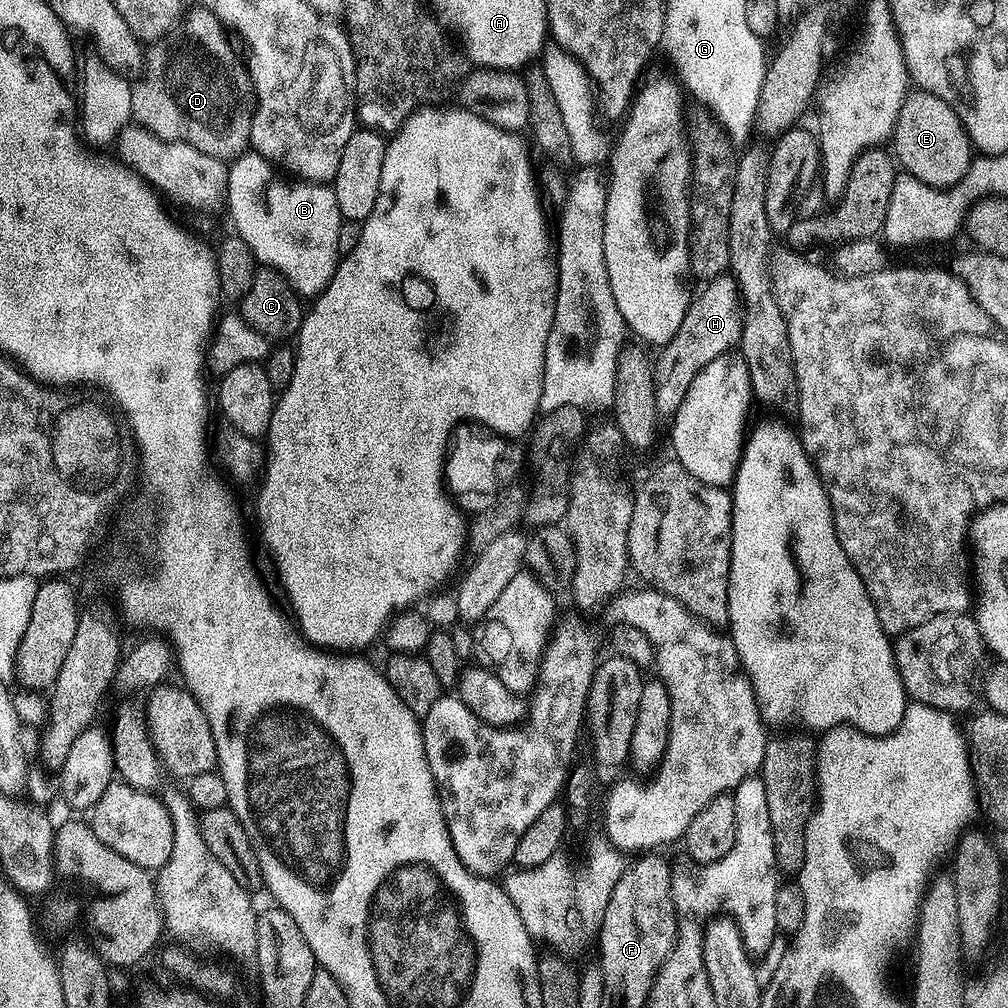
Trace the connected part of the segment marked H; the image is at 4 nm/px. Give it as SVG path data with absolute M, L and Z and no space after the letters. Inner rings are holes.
M731 275L716 276L707 281L700 293L693 295L682 318L682 326L663 345L660 357L655 357L652 377L656 383L656 409L662 414L674 414L690 390L690 382L710 362L721 359L739 345L744 318L740 302L740 291Z

